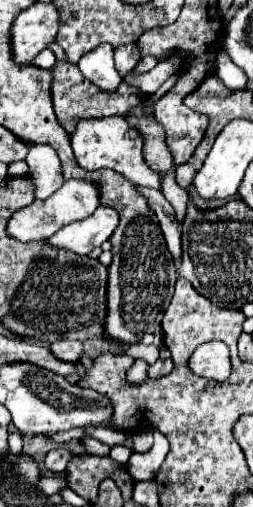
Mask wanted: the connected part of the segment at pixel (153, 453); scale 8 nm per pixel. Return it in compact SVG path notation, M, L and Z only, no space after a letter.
M155 431L155 443L151 451L143 453L141 457L131 457L129 459L129 473L135 481L147 481L155 477L155 471L161 467L165 455L169 451L169 443L163 433Z

